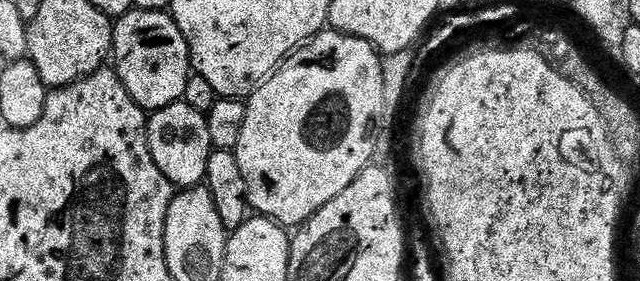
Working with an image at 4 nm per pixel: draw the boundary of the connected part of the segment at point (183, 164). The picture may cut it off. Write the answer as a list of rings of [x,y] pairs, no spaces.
[[[184,102],[160,108],[148,117],[149,149],[155,166],[178,189],[195,188],[207,174],[209,155],[215,151],[211,142],[211,130],[207,130],[206,113],[191,110]]]

